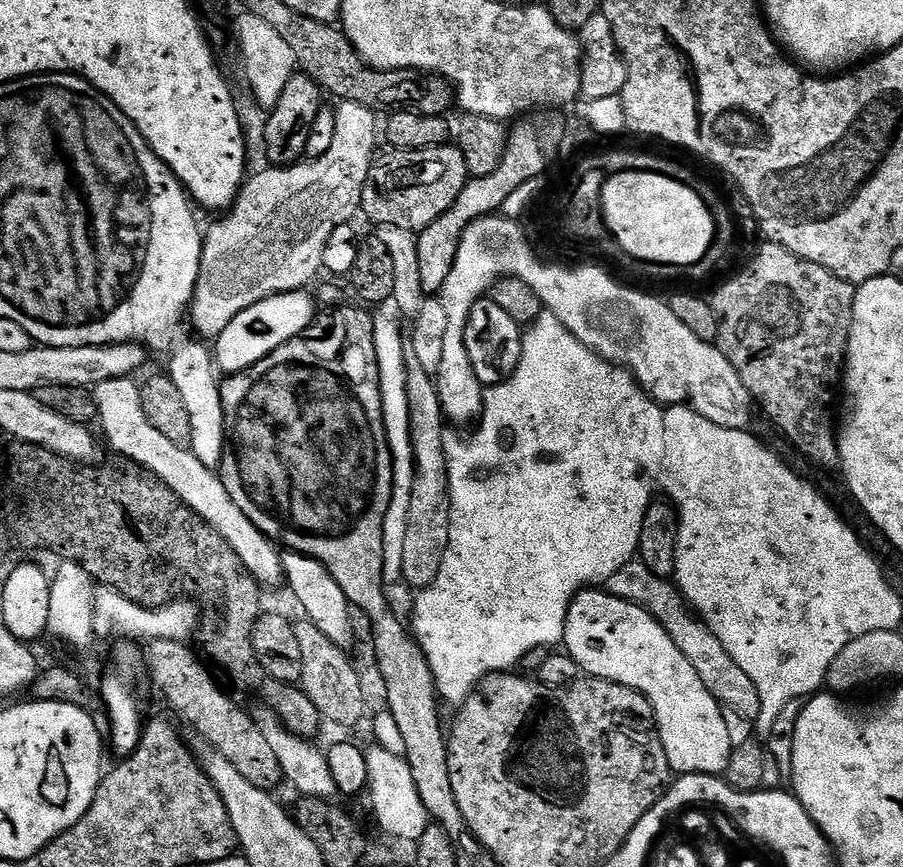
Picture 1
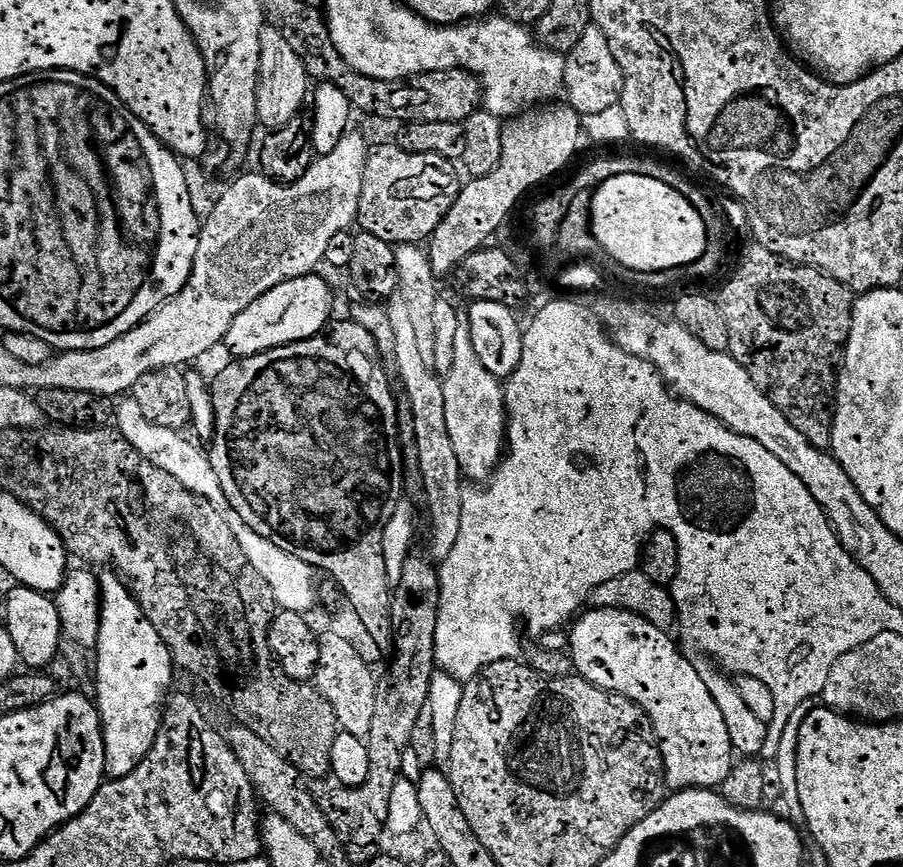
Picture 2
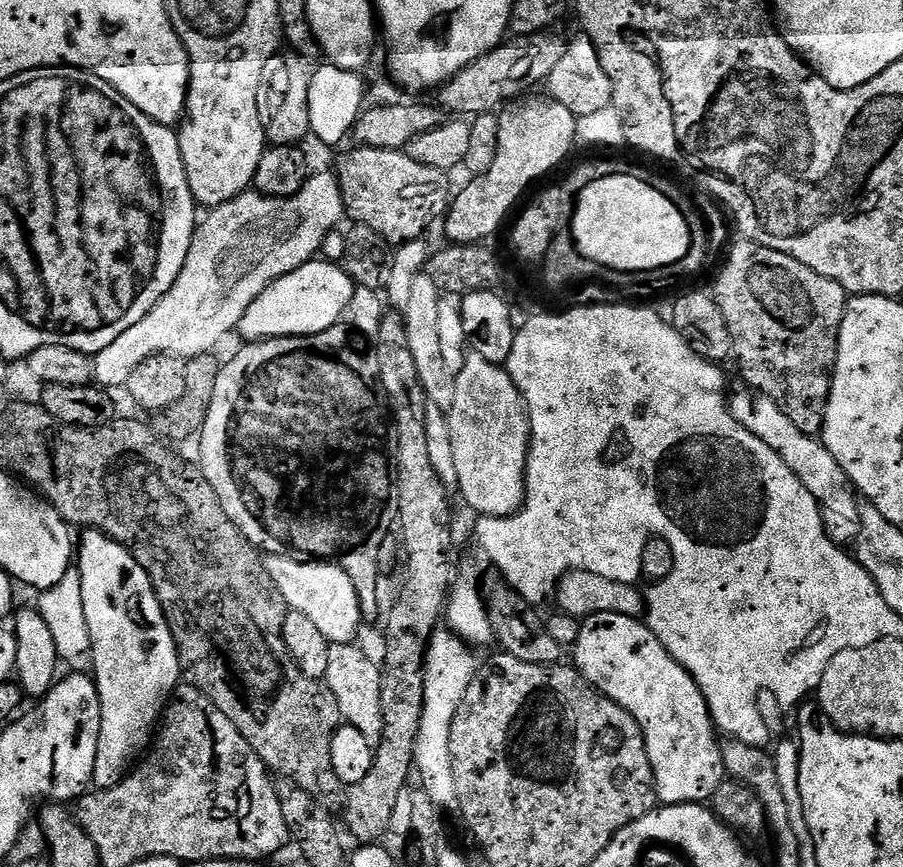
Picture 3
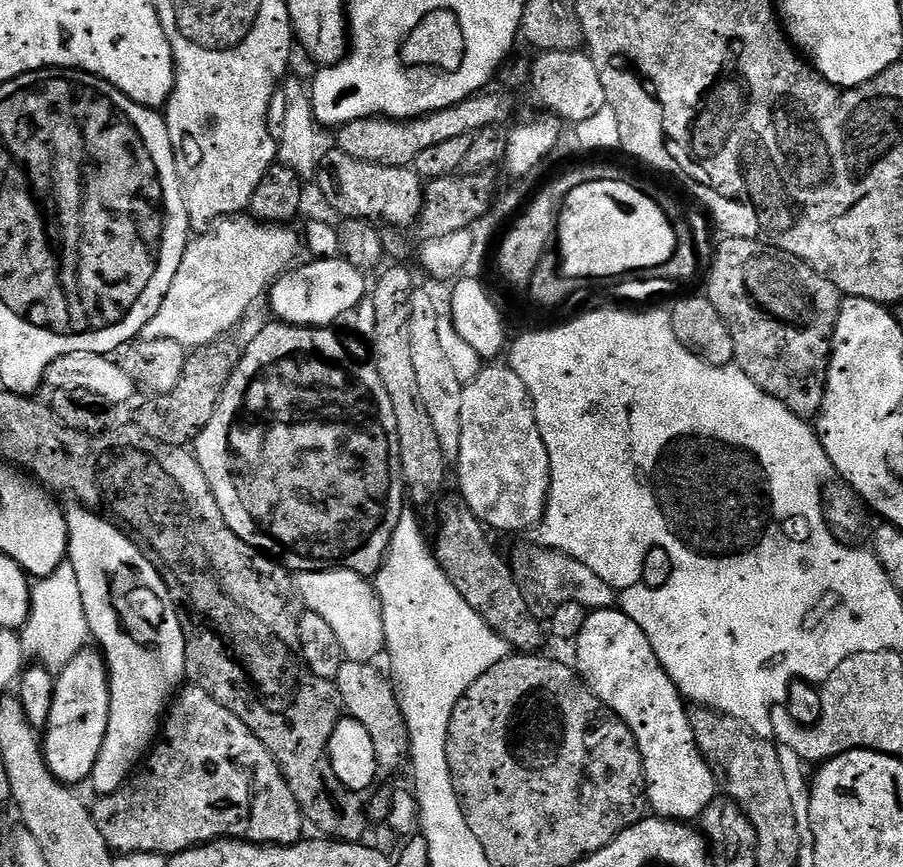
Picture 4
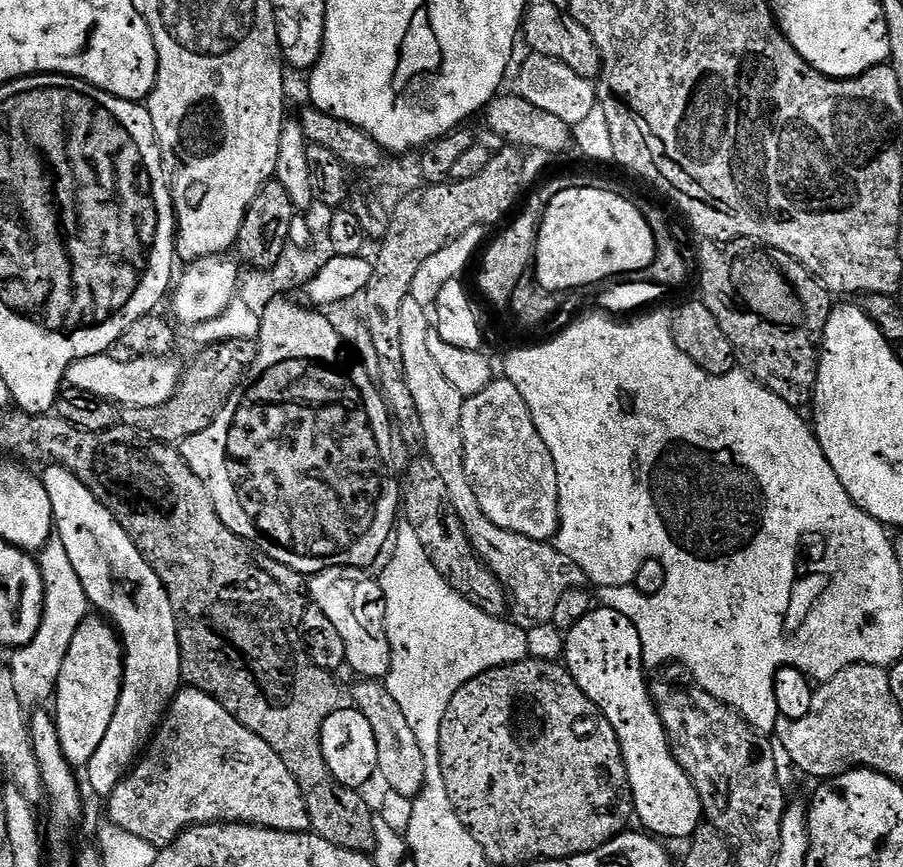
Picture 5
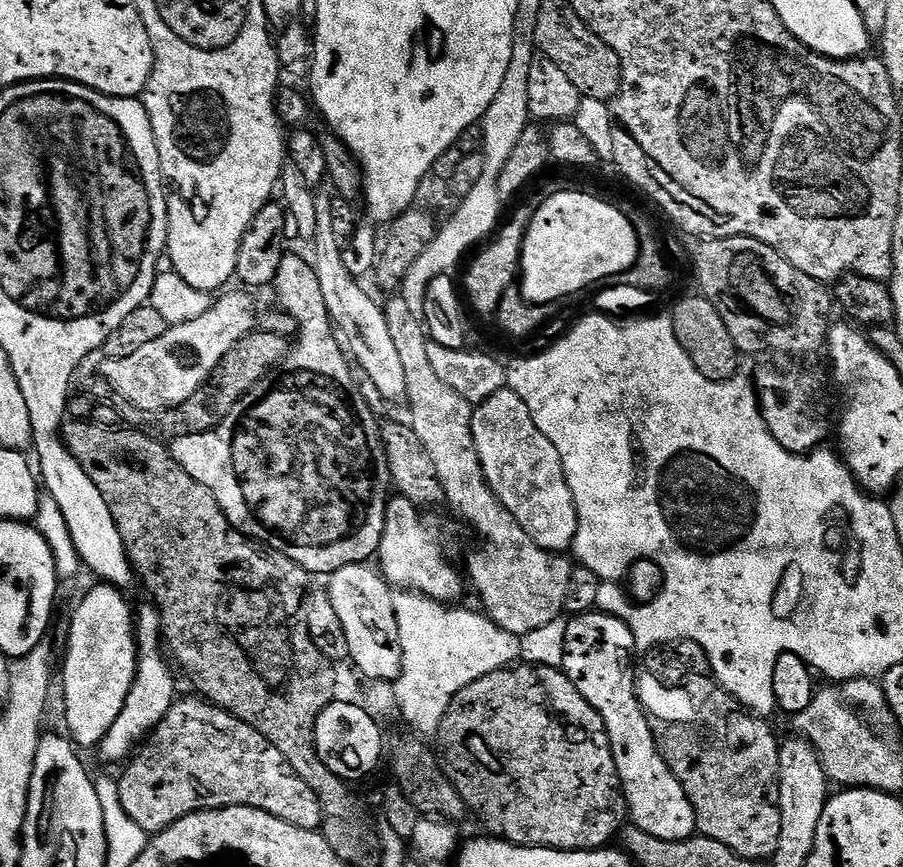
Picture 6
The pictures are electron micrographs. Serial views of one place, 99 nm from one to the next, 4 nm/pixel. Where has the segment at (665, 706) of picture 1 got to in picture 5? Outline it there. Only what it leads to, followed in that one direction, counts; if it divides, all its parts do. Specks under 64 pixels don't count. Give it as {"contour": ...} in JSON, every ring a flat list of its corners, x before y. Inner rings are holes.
{"contour":[[593,607,566,632,562,660,574,682,600,708,618,738,639,827,664,842,691,840,702,823,704,807,698,790,694,790,690,778,672,757,649,681,644,681,646,665,634,622,613,608]]}

